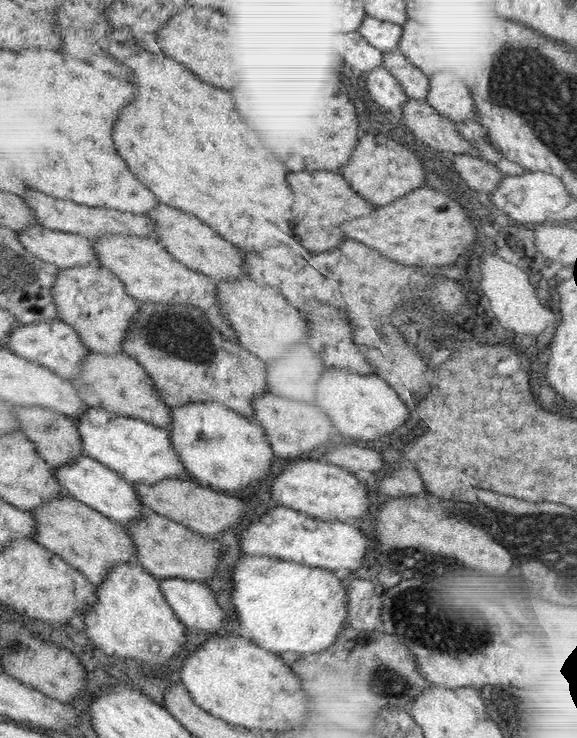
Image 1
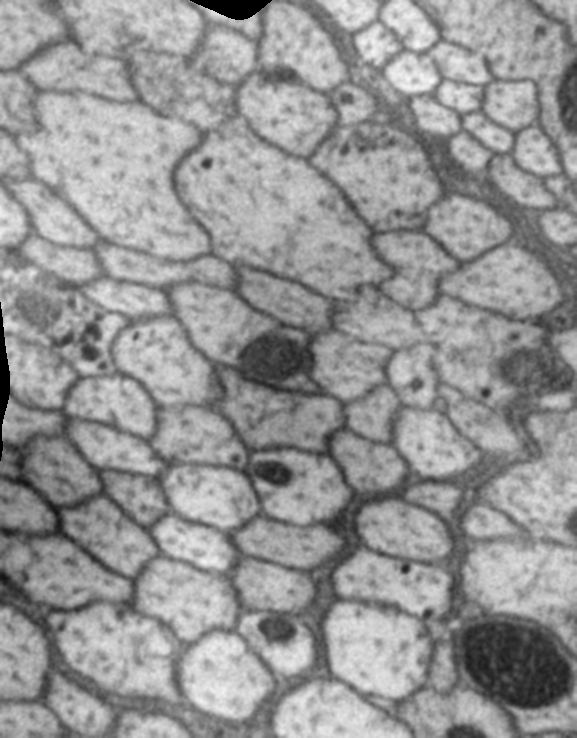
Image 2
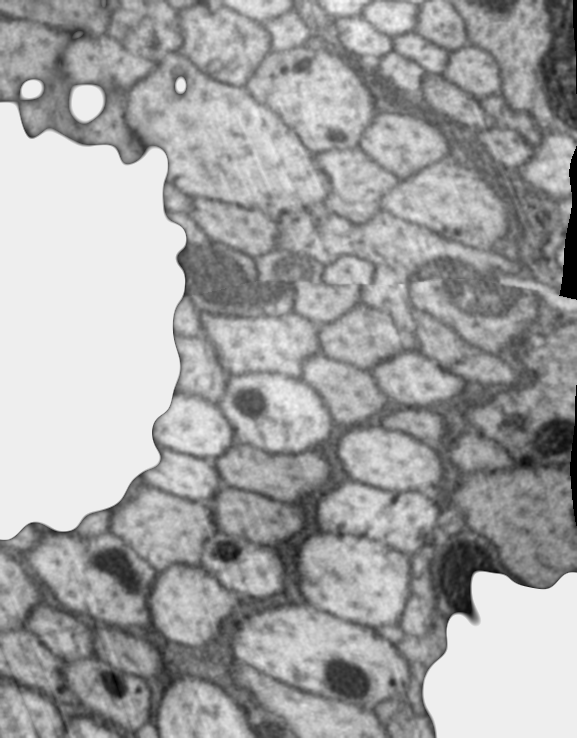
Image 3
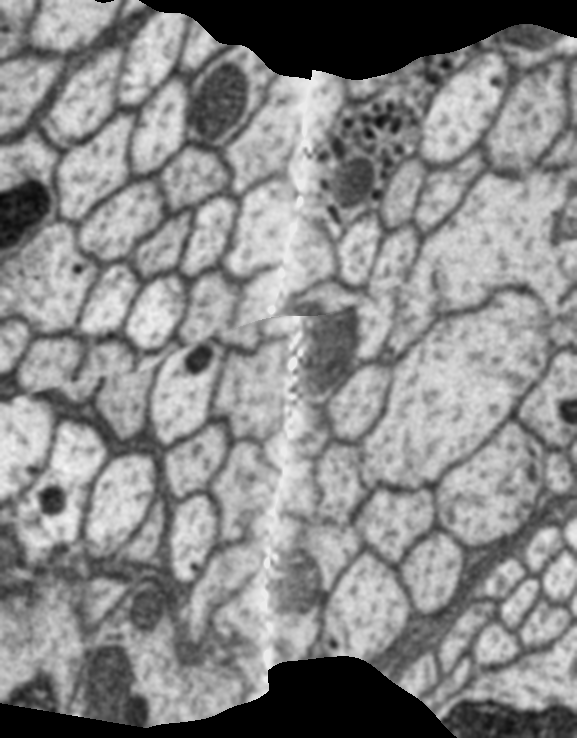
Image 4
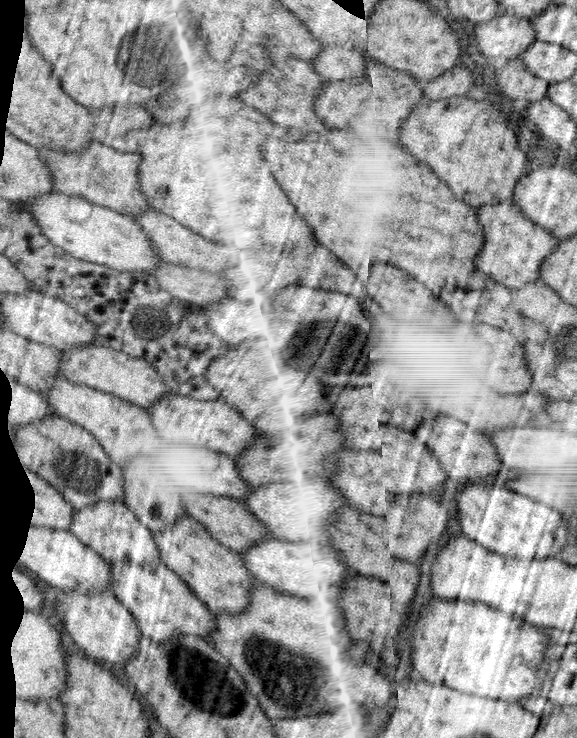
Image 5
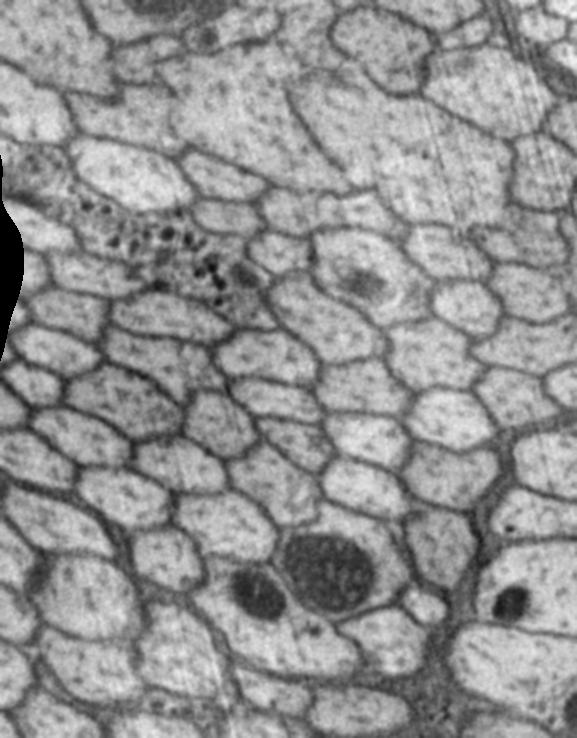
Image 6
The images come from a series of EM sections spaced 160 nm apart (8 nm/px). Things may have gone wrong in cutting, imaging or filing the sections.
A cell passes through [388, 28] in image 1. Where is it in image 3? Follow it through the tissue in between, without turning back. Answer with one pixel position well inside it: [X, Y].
[392, 18]

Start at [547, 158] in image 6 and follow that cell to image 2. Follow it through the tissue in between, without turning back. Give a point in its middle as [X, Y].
[418, 263]

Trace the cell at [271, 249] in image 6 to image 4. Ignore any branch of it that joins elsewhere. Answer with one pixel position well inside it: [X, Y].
[355, 252]

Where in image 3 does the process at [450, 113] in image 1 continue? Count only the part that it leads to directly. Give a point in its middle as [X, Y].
[472, 69]

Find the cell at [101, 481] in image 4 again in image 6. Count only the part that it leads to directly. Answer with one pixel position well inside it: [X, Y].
[542, 460]

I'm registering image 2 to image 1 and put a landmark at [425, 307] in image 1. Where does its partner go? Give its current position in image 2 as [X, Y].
[485, 356]

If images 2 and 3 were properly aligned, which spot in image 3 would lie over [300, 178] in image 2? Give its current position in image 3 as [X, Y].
[216, 99]

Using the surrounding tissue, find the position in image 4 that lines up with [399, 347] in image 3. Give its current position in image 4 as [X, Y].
[242, 494]

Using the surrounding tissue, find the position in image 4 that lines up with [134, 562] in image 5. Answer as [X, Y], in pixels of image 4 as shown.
[118, 174]

